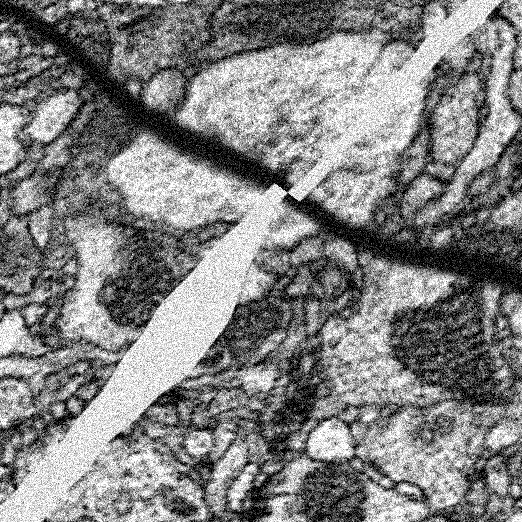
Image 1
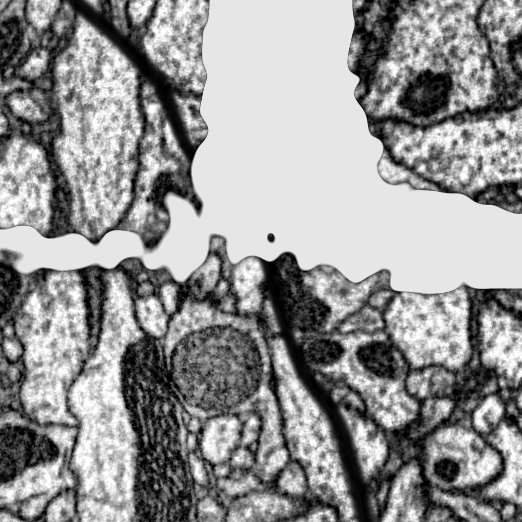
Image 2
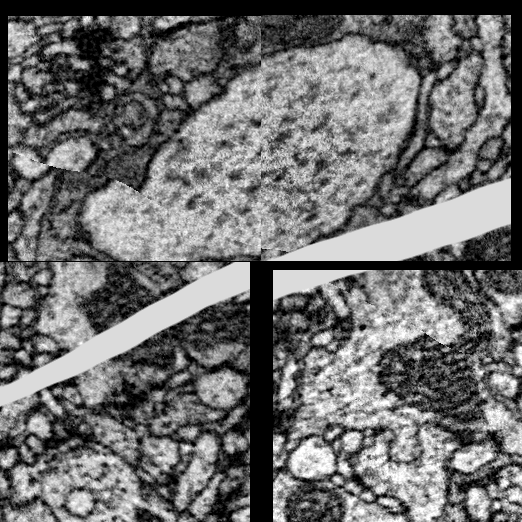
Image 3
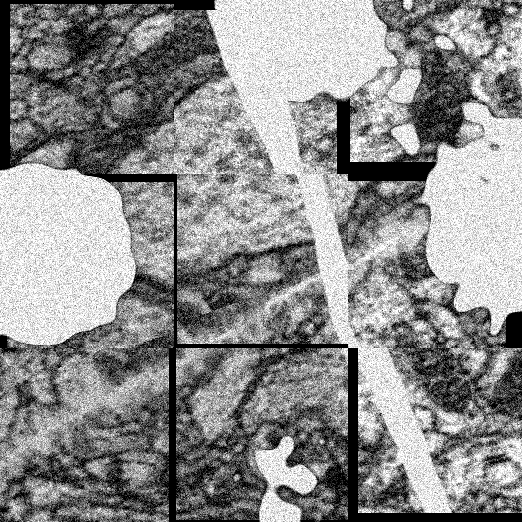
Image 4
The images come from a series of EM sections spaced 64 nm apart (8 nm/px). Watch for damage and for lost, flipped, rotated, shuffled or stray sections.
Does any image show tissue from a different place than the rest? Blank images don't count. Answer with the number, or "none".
2

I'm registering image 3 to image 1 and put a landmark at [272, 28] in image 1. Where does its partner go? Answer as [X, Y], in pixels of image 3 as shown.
[286, 31]

